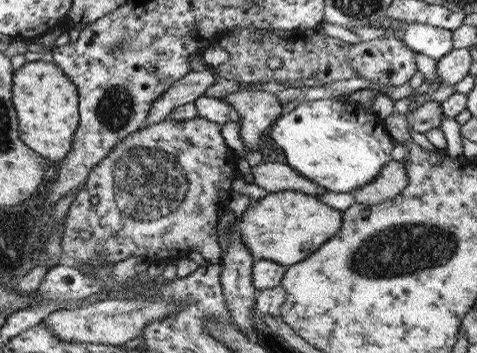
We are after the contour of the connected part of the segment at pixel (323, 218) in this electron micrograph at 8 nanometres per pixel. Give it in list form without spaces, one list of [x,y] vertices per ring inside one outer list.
[[[284,191],[270,193],[253,208],[246,209],[233,224],[238,235],[250,248],[255,260],[274,261],[282,266],[294,265],[308,258],[325,241],[336,235],[342,227],[342,215],[338,209],[301,192]]]

